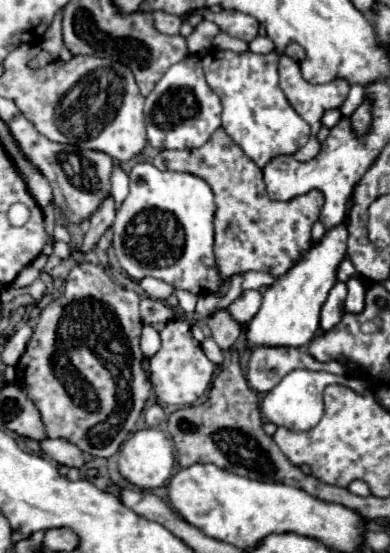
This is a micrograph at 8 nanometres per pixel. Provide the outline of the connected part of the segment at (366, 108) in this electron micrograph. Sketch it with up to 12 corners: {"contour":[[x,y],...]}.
{"contour":[[368,100],[350,118],[358,134],[368,132],[372,116]]}

